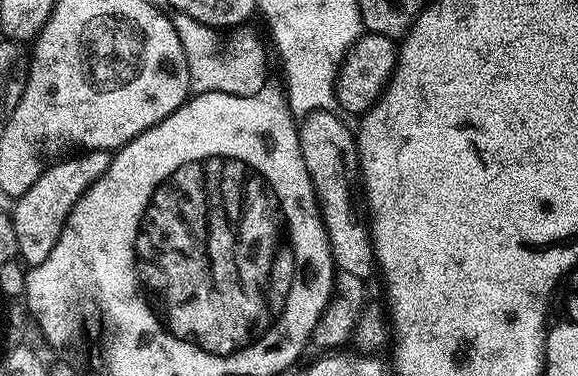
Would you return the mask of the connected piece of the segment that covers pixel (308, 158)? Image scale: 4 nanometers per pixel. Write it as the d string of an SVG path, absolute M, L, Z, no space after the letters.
M333 110L311 112L300 121L297 137L307 166L307 174L321 205L321 220L329 239L329 249L333 263L338 269L351 274L354 281L361 282L375 272L373 237L368 223L361 221L357 209L357 190L359 194L359 157L357 137L354 129L349 129L342 117Z

